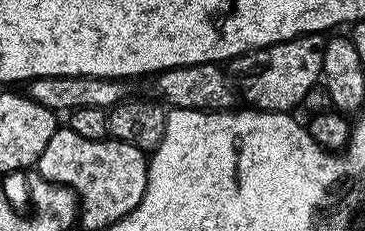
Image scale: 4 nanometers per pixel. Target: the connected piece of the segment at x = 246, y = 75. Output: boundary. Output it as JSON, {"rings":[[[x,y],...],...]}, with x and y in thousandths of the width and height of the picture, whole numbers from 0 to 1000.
{"rings":[[[825,147],[786,182],[759,182],[710,216],[682,216],[638,255],[625,286],[660,437],[699,476],[795,485],[825,463],[833,416],[858,372],[874,368],[888,277],[893,165],[882,147]]]}

